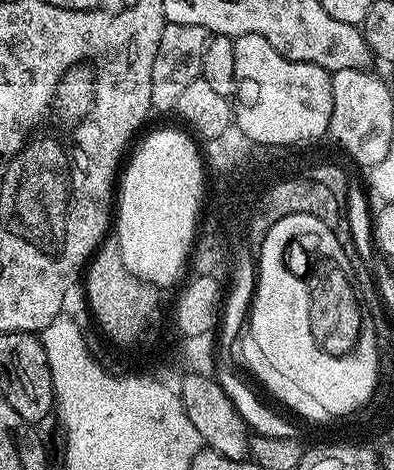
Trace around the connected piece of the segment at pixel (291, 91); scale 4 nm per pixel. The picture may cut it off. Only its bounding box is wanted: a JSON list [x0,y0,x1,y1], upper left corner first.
[233,34,331,146]

